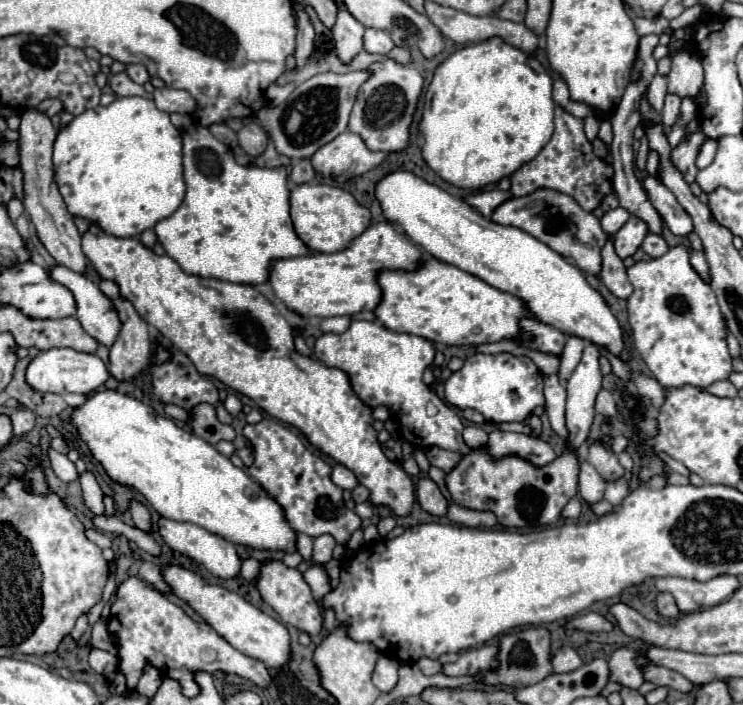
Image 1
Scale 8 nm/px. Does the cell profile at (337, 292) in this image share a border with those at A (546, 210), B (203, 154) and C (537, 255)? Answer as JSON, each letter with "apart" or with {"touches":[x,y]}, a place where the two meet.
{"A":"apart","B":{"touches":[283,258]},"C":{"touches":[411,240]}}

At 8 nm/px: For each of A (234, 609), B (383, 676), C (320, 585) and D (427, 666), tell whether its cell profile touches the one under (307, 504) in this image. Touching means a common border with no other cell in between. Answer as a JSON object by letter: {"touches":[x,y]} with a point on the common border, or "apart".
{"A":"apart","B":"apart","C":"apart","D":"apart"}

